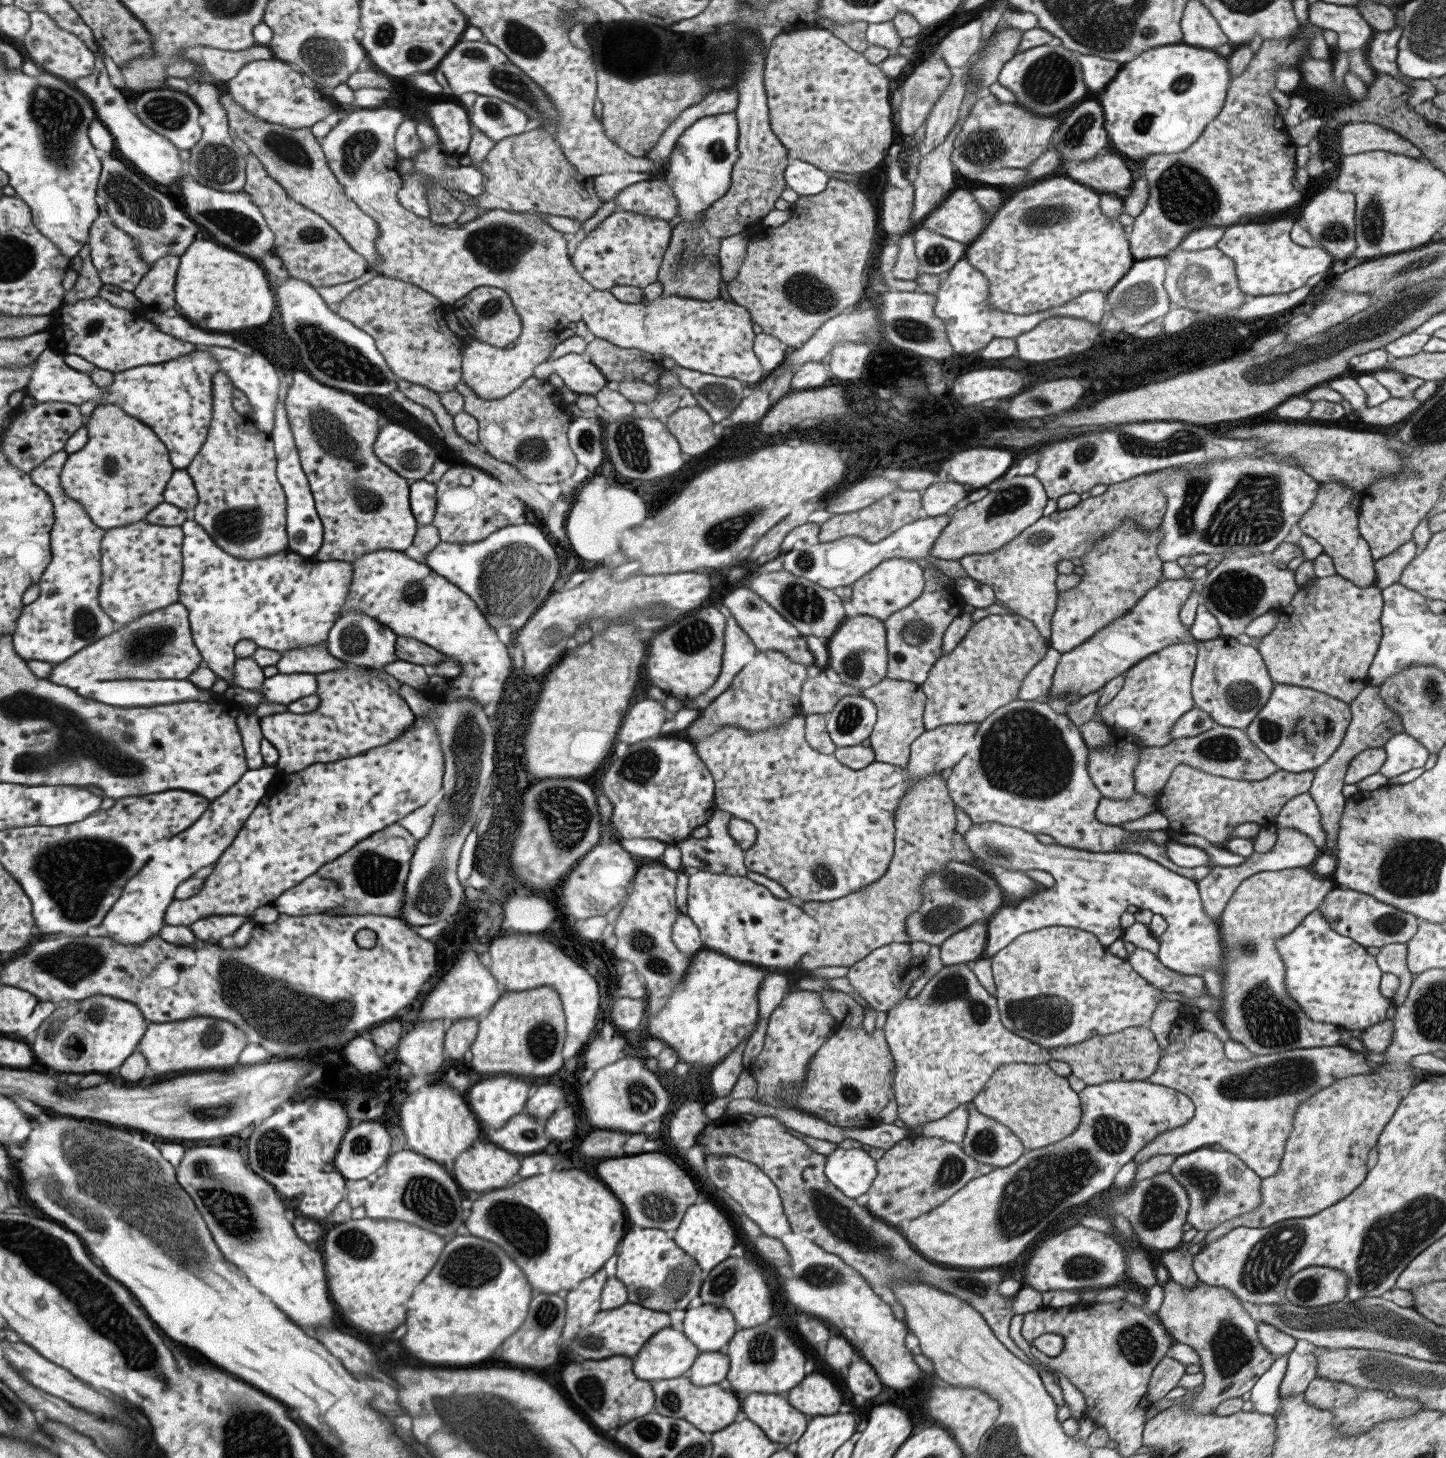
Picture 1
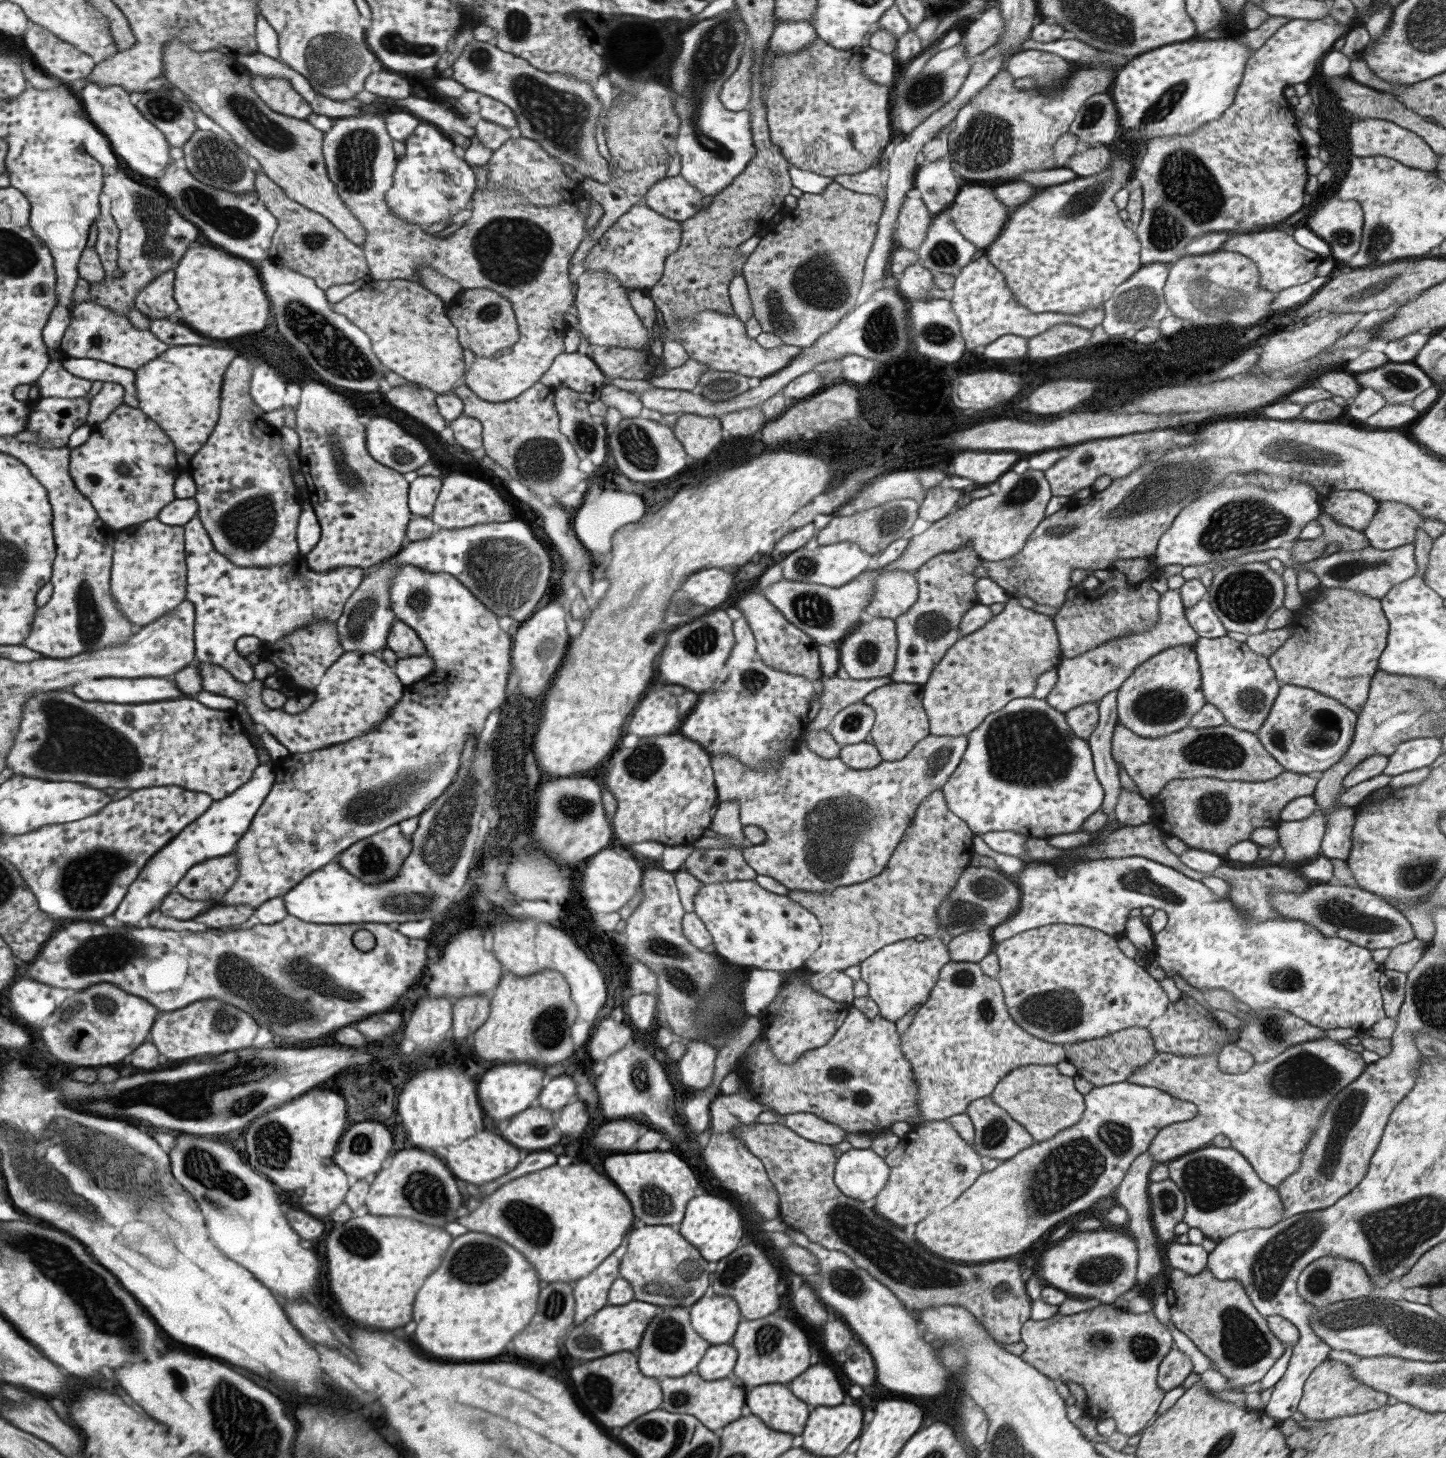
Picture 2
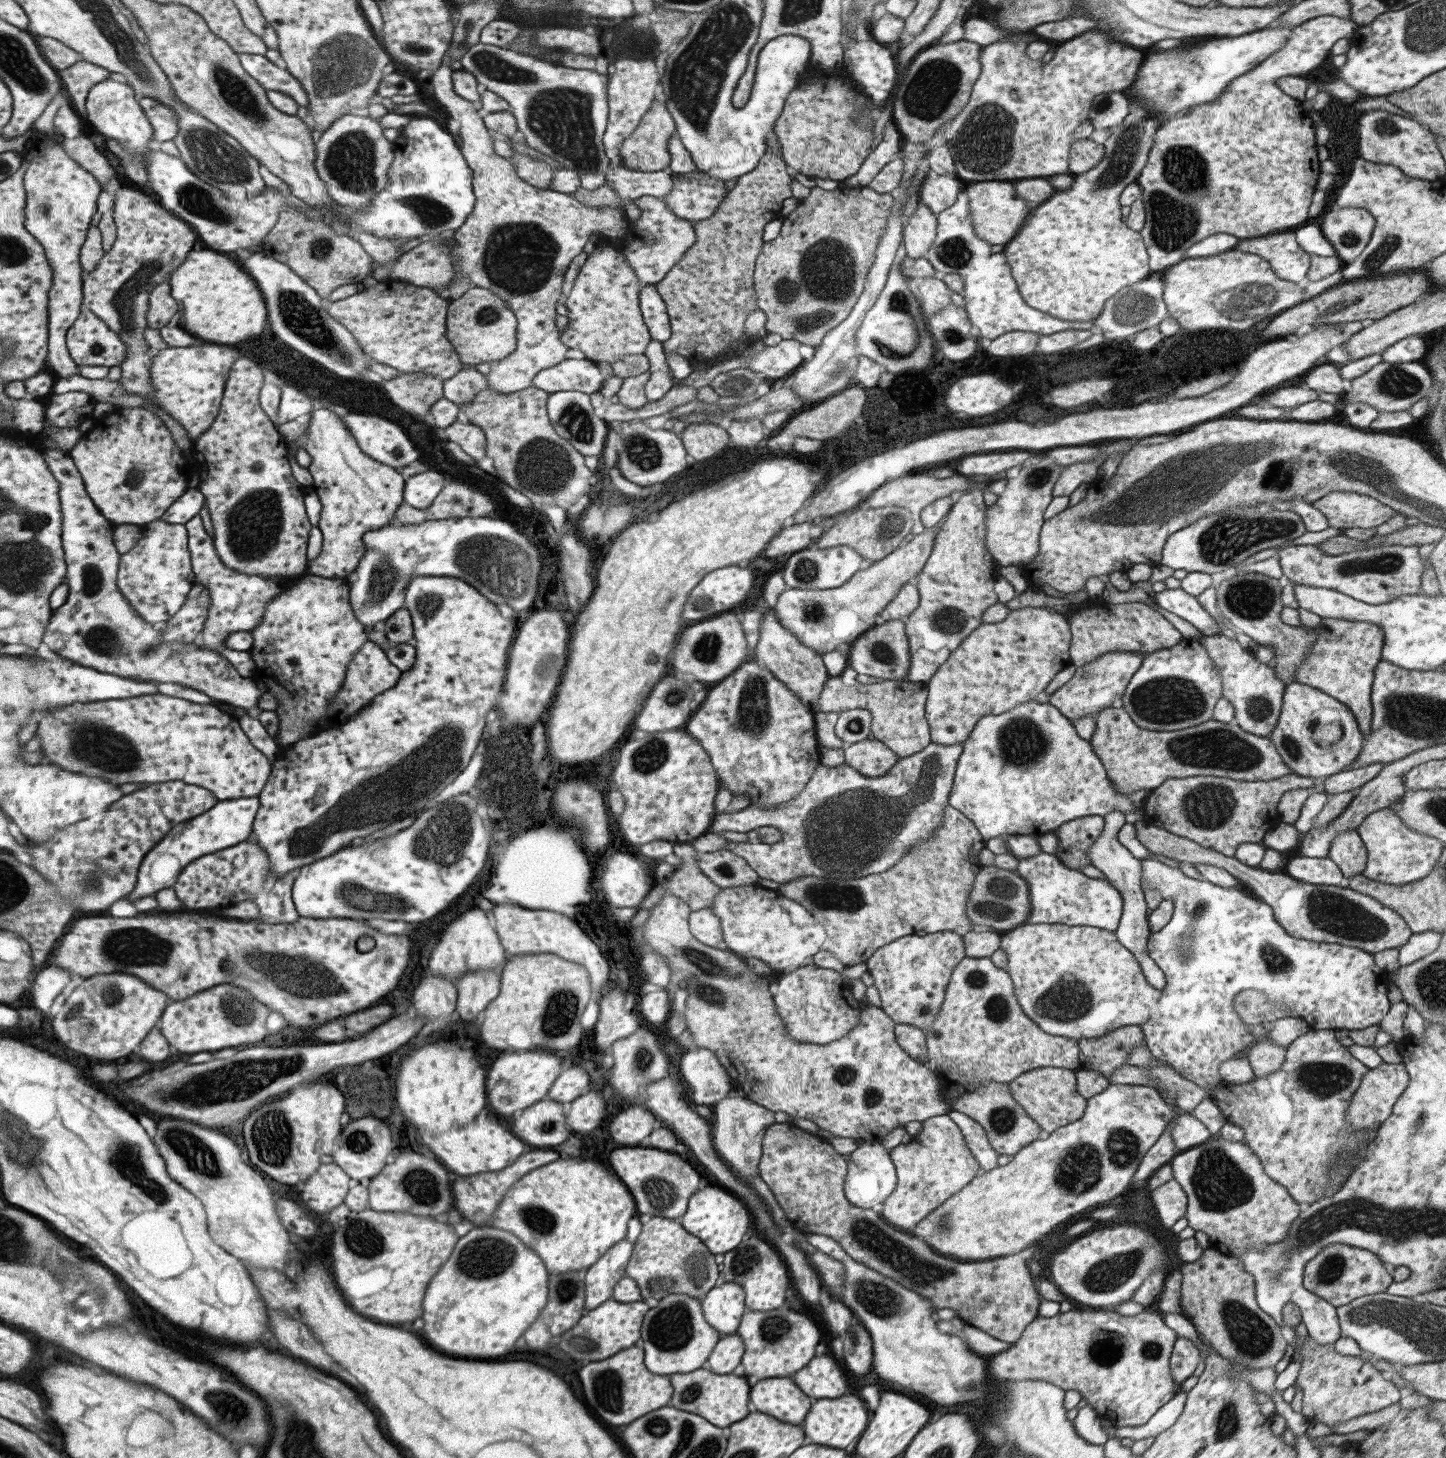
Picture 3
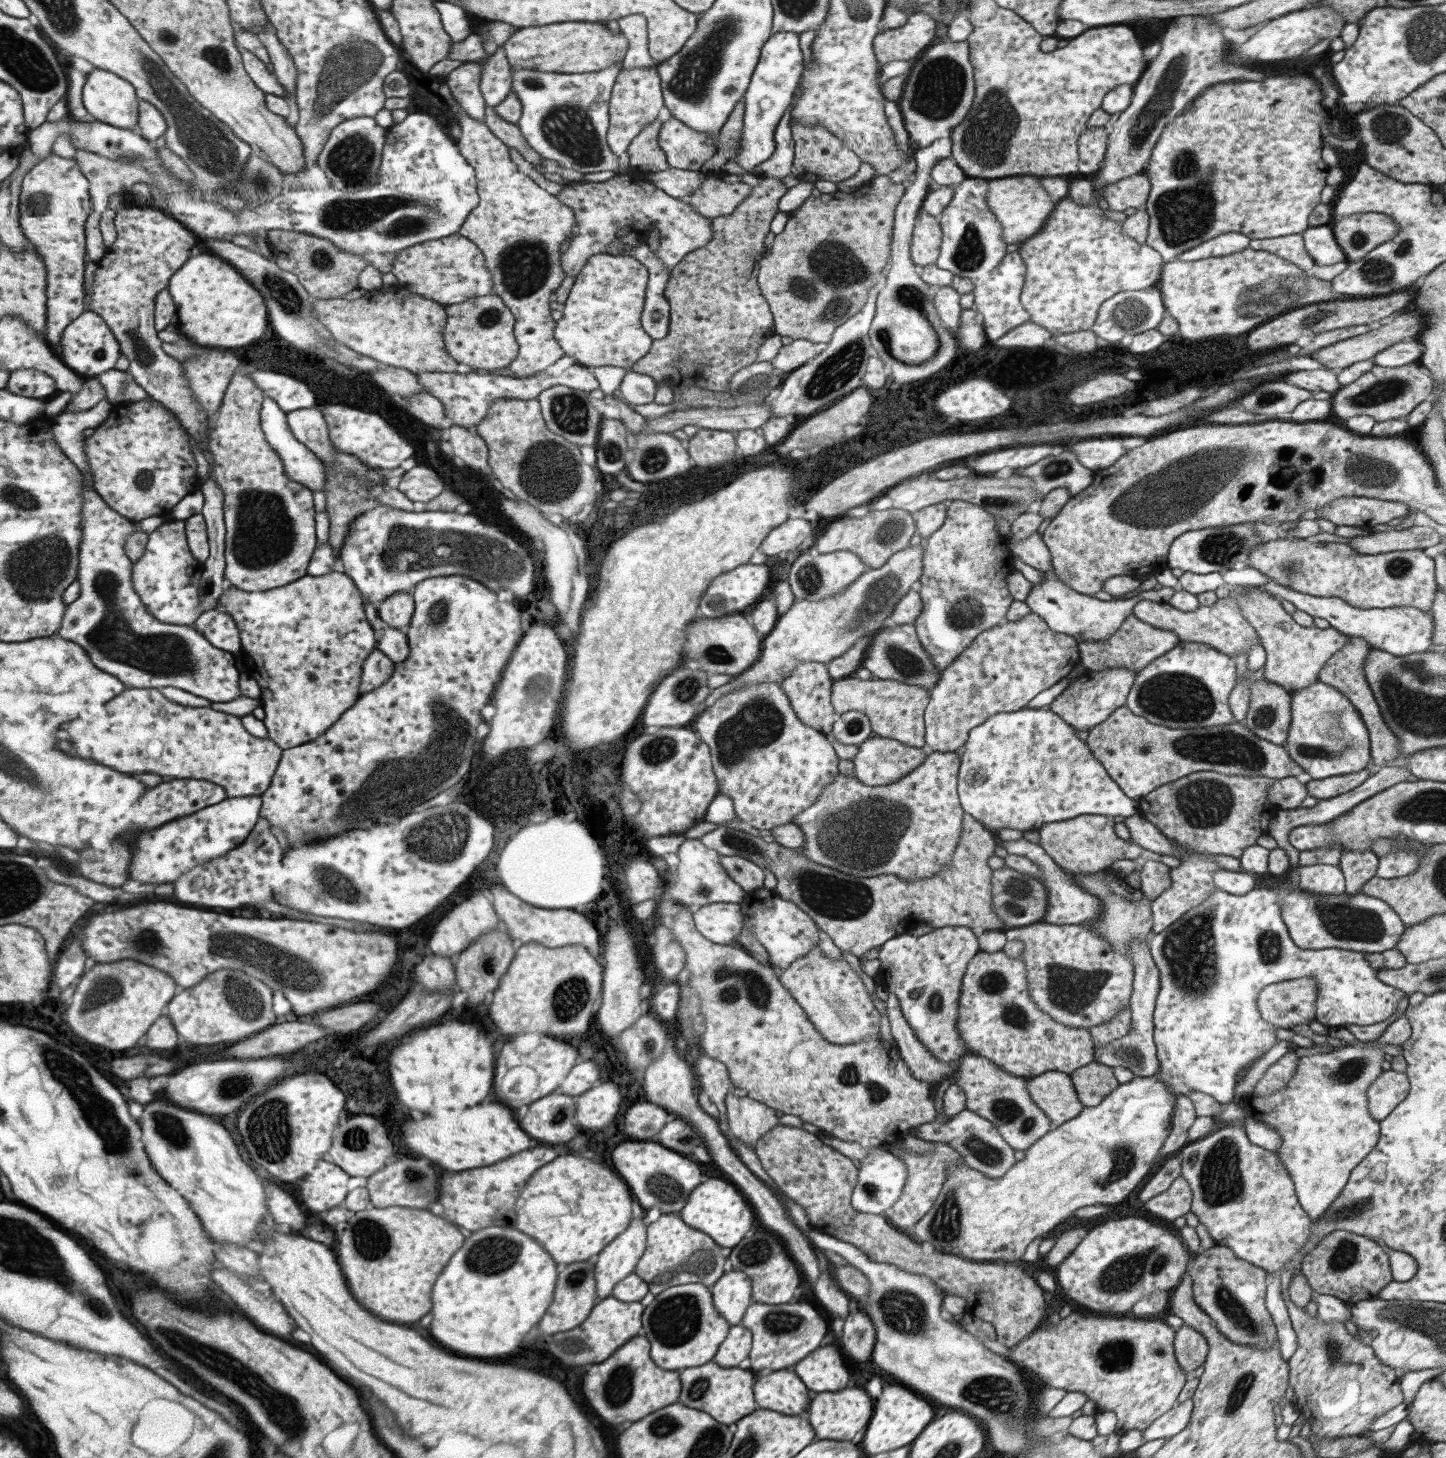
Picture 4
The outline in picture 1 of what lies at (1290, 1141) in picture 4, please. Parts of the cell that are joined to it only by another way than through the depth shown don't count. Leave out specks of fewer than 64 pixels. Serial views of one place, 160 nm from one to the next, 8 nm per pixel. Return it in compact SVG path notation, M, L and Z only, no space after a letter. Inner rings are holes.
M1195 1030L1189 1038L1171 1042L1161 1050L1155 1072L1145 1079L1187 1096L1194 1105L1193 1116L1181 1128L1157 1134L1133 1161L1139 1164L1158 1154L1177 1157L1219 1144L1221 1150L1240 1158L1260 1179L1273 1176L1280 1167L1295 1109L1337 1079L1367 1072L1365 1056L1343 1044L1229 1060L1224 1055L1223 1043L1215 1034Z

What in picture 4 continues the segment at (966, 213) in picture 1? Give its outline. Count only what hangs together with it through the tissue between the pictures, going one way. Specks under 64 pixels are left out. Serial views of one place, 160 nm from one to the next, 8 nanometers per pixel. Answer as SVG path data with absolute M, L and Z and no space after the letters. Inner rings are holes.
M1015 175L1000 179L988 179L986 203L1000 222L1002 237L1006 244L1021 244L1044 226L1044 222L1057 202L1045 192L1040 177Z

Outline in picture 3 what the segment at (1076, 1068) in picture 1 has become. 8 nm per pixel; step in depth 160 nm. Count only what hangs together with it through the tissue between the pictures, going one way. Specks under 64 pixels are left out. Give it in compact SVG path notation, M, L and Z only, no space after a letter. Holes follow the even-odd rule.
M1123 1026L1097 1038L1078 1041L1078 1059L1083 1069L1100 1072L1109 1078L1111 1073L1125 1063L1133 1047L1144 1044L1144 1035L1137 1026Z

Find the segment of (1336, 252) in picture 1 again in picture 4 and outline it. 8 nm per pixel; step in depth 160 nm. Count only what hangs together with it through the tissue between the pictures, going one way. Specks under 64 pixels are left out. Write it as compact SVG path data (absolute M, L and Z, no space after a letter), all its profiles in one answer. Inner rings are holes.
M1381 213L1332 215L1329 226L1347 262L1361 260L1369 251L1398 233L1395 221Z

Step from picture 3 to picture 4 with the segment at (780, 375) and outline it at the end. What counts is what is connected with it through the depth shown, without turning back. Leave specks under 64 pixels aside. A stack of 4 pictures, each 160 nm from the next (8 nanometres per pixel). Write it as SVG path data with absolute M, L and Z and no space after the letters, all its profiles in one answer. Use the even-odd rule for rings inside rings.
M793 339L789 345L781 345L775 357L769 361L769 368L775 367L777 370L783 370L785 376L799 365L815 358L825 347L825 343Z

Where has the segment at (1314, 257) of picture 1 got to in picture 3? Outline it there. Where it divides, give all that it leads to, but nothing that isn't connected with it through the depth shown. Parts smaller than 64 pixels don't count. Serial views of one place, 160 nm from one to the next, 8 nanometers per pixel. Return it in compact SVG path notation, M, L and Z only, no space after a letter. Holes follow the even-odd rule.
M1292 230L1239 239L1235 249L1264 258L1279 280L1300 285L1307 281L1310 256L1297 244Z

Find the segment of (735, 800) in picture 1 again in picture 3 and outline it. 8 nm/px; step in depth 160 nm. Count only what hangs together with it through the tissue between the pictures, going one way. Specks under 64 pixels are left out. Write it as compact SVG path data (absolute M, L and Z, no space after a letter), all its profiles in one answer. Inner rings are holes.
M930 742L919 752L901 757L887 773L877 778L869 778L857 773L853 768L843 764L827 767L817 764L805 788L791 800L777 807L747 806L739 812L717 813L712 818L707 832L716 833L724 830L744 832L758 827L773 826L781 831L781 840L773 844L728 842L723 850L731 851L744 858L747 864L758 874L758 878L771 880L777 884L789 882L802 876L816 876L824 879L847 880L851 877L861 878L875 876L889 870L909 849L920 842L928 840L934 830L944 819L944 808L948 805L948 796L952 787L954 771L958 756L962 751L962 743L935 744ZM857 841L864 845L864 850L857 848ZM863 852L875 862L863 862ZM875 852L875 856L873 856ZM859 858L859 862L857 862Z

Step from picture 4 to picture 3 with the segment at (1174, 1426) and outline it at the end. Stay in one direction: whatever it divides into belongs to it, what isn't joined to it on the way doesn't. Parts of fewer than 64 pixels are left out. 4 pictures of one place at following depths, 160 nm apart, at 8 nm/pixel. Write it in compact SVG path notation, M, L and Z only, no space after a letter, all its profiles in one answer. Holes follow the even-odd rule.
M1178 1390L1161 1408L1155 1411L1155 1414L1145 1424L1138 1427L1119 1427L1111 1423L1103 1430L1107 1436L1116 1436L1117 1439L1128 1438L1133 1442L1149 1438L1149 1436L1157 1436L1180 1417L1185 1399L1186 1392Z

